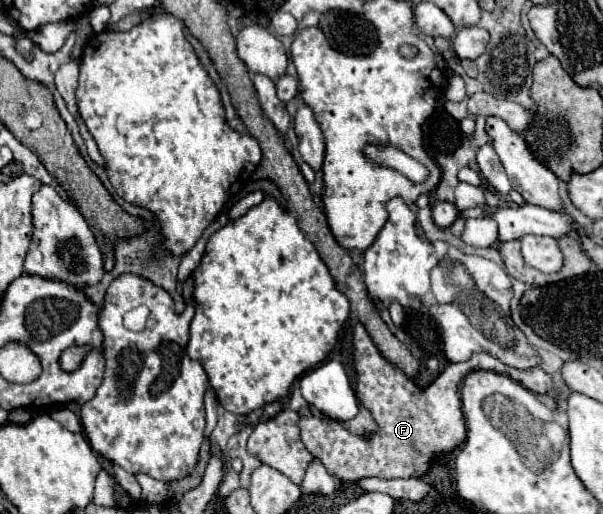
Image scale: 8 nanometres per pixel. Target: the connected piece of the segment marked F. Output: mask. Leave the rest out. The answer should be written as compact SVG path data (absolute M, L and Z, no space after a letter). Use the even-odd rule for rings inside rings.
M361 323L355 325L353 345L357 371L357 399L373 415L377 431L371 435L353 435L339 421L327 417L303 417L299 423L301 441L305 443L309 453L313 457L319 457L327 471L341 481L359 481L365 477L421 477L423 471L429 469L431 457L435 453L447 453L459 447L467 437L465 419L461 411L459 383L469 375L469 371L483 369L507 375L533 393L551 393L555 389L551 377L543 369L519 371L503 365L489 353L475 353L465 363L447 365L447 369L425 391L421 391L397 365L389 363L379 353Z

